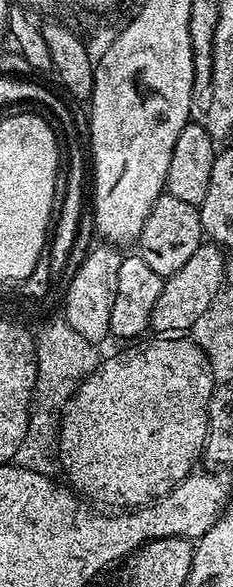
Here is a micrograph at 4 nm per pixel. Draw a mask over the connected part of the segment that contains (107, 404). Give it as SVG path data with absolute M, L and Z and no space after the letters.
M149 336L144 340L134 341L126 350L113 354L109 359L105 358L93 374L87 375L81 382L81 386L73 394L66 405L61 418L61 428L58 432L59 466L69 479L68 485L78 495L84 496L90 503L102 502L105 508L136 508L148 506L150 502L163 497L164 494L174 490L188 474L194 473L193 466L202 457L205 449L205 437L207 436L207 424L209 423L209 401L215 389L213 371L209 368L209 362L195 343L185 336Z

